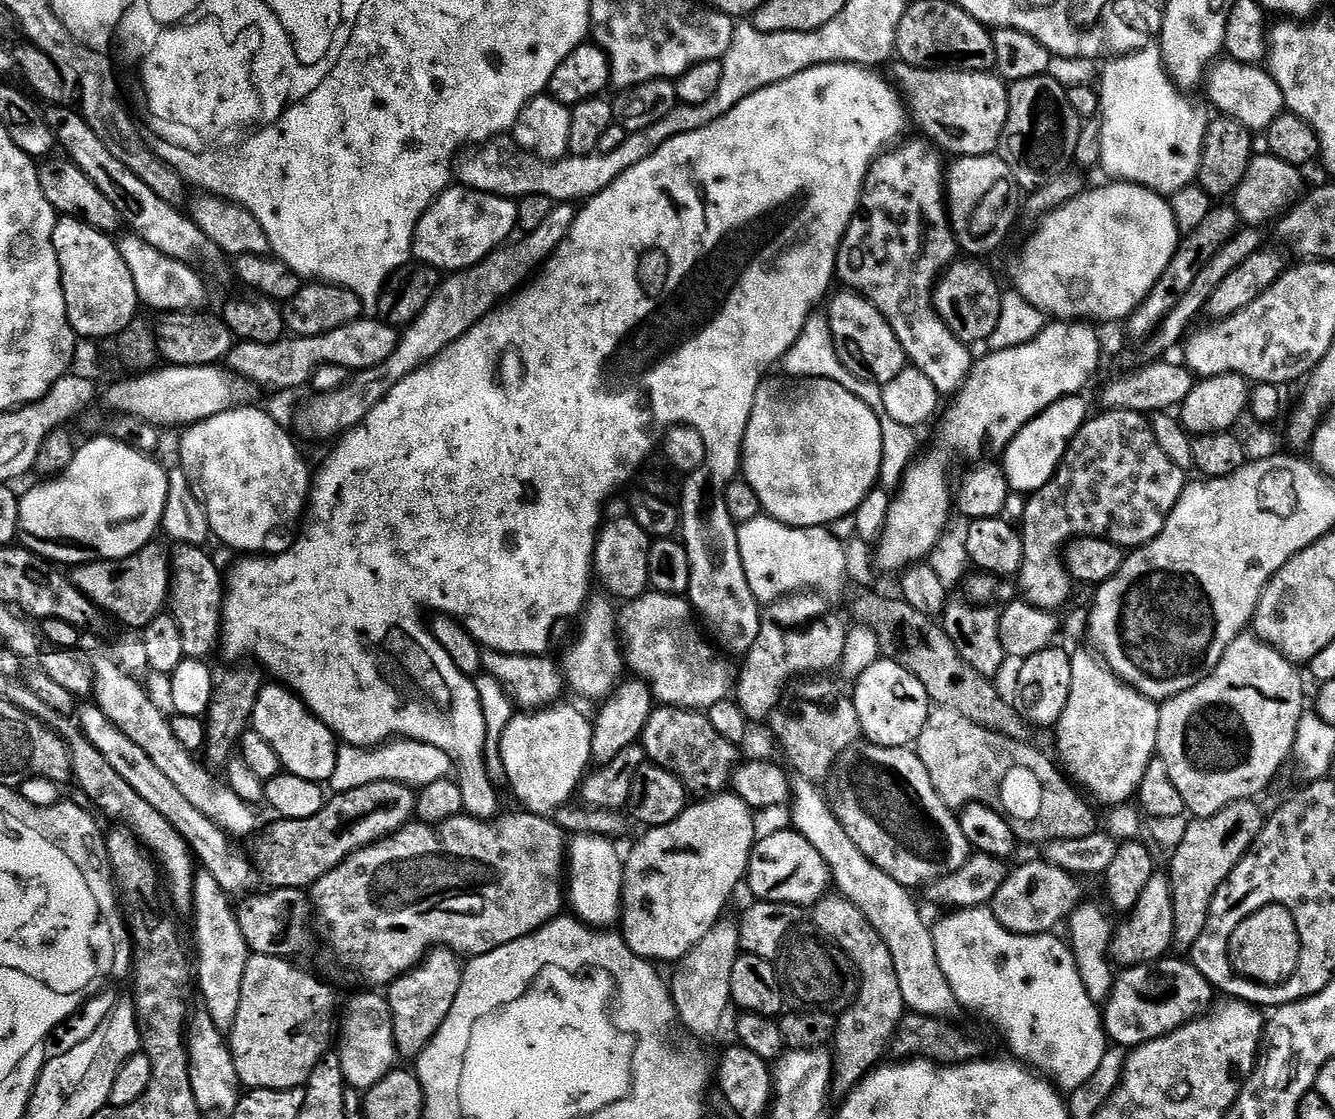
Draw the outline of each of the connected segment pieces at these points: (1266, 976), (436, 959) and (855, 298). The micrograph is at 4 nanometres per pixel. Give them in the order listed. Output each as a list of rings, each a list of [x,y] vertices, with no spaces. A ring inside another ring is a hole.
[[[1274,904],[1274,910],[1265,906],[1255,909],[1252,915],[1243,920],[1231,933],[1228,956],[1233,971],[1238,975],[1237,985],[1244,988],[1248,982],[1246,977],[1256,980],[1256,986],[1260,990],[1273,983],[1280,984],[1279,986],[1287,985],[1288,981],[1297,979],[1304,955],[1303,943],[1293,914],[1286,910],[1286,906]]]
[[[437,946],[429,951],[416,968],[398,976],[387,989],[389,992],[388,996],[386,995],[386,1002],[390,1012],[392,1008],[394,1014],[394,1022],[397,1026],[394,1028],[395,1033],[398,1035],[399,1041],[404,1042],[405,1050],[411,1052],[411,1054],[420,1052],[426,1042],[432,1039],[439,1027],[442,1026],[442,1022],[447,1016],[448,1007],[455,1000],[457,981],[462,975],[462,964],[461,961],[456,961],[456,956],[457,953],[453,949],[447,946]]]
[[[848,294],[844,298],[836,296],[832,300],[832,310],[827,313],[829,325],[836,338],[842,337],[844,328],[848,328],[848,340],[852,348],[843,342],[837,343],[836,350],[843,364],[852,373],[860,378],[876,376],[880,368],[884,368],[886,375],[890,378],[899,377],[906,368],[906,357],[904,347],[900,345],[900,339],[894,334],[894,330],[881,315],[878,306],[859,294]],[[852,324],[852,325],[851,325]],[[868,375],[868,376],[866,376]]]

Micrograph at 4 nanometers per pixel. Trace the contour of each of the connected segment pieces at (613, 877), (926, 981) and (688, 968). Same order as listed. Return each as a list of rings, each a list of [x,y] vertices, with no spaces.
[[[576,834],[576,837],[571,837],[570,843],[566,848],[566,900],[570,905],[572,904],[571,911],[575,913],[579,919],[583,920],[585,924],[589,926],[595,926],[601,930],[608,930],[613,927],[612,923],[619,921],[622,916],[622,897],[624,895],[624,860],[622,859],[622,852],[615,848],[613,841],[607,836],[593,836],[591,834]]]
[[[799,774],[790,780],[792,804],[792,824],[795,831],[801,832],[822,854],[830,873],[830,880],[838,887],[839,895],[853,900],[862,910],[865,918],[876,928],[876,935],[883,940],[892,959],[892,968],[898,978],[898,990],[902,992],[905,1009],[920,1012],[923,1016],[939,1016],[952,1014],[958,1005],[954,990],[950,990],[950,982],[946,982],[946,974],[942,974],[942,966],[938,966],[936,947],[933,946],[932,932],[924,925],[912,896],[891,876],[883,872],[858,845],[852,841],[844,824],[832,813],[828,800],[819,792],[814,781]]]
[[[717,922],[705,931],[695,945],[685,956],[681,957],[675,965],[676,973],[670,976],[670,991],[672,1001],[676,1007],[676,1014],[681,1023],[686,1022],[690,1031],[698,1036],[712,1036],[724,1024],[724,1015],[730,1009],[730,974],[732,973],[732,963],[738,955],[738,932],[725,922]]]

